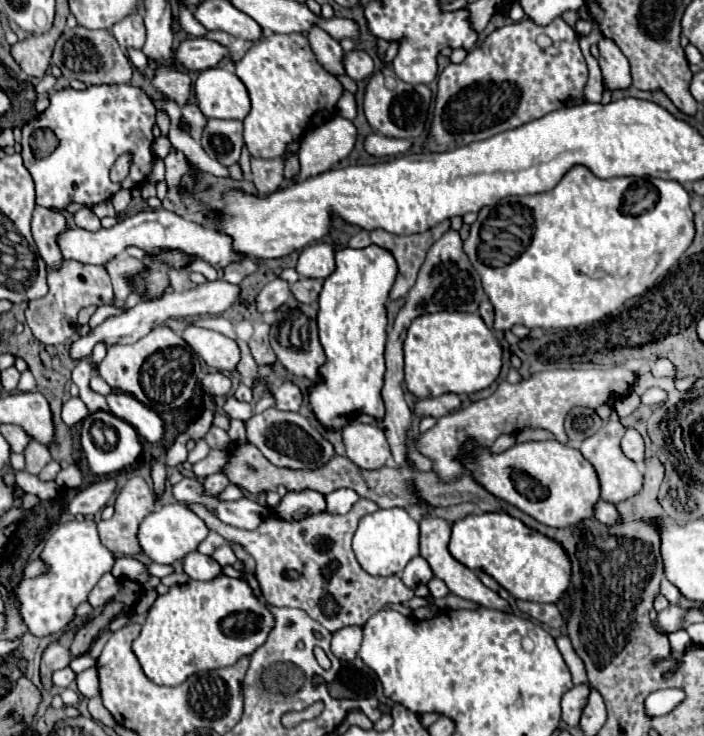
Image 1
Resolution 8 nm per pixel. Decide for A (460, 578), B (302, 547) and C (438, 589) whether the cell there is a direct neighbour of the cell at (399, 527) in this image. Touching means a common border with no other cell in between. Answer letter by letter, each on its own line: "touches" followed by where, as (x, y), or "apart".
A: touches (419, 537)
B: touches (356, 556)
C: apart

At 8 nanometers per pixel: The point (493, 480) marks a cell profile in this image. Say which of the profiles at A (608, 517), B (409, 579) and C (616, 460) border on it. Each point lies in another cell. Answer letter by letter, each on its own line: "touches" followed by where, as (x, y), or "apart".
A: touches (592, 507)
B: apart
C: touches (593, 468)

